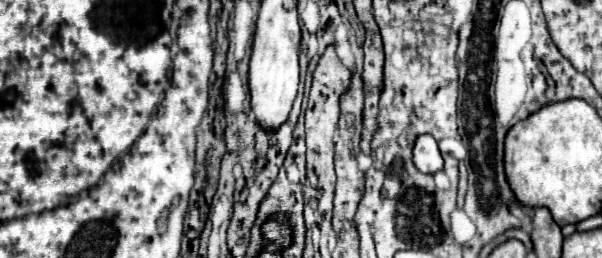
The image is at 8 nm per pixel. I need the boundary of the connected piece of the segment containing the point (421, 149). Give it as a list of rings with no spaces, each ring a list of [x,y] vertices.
[[[424,134],[424,136],[416,138],[416,142],[414,142],[414,164],[424,174],[434,174],[434,172],[442,170],[444,160],[440,156],[438,142],[432,136]]]

